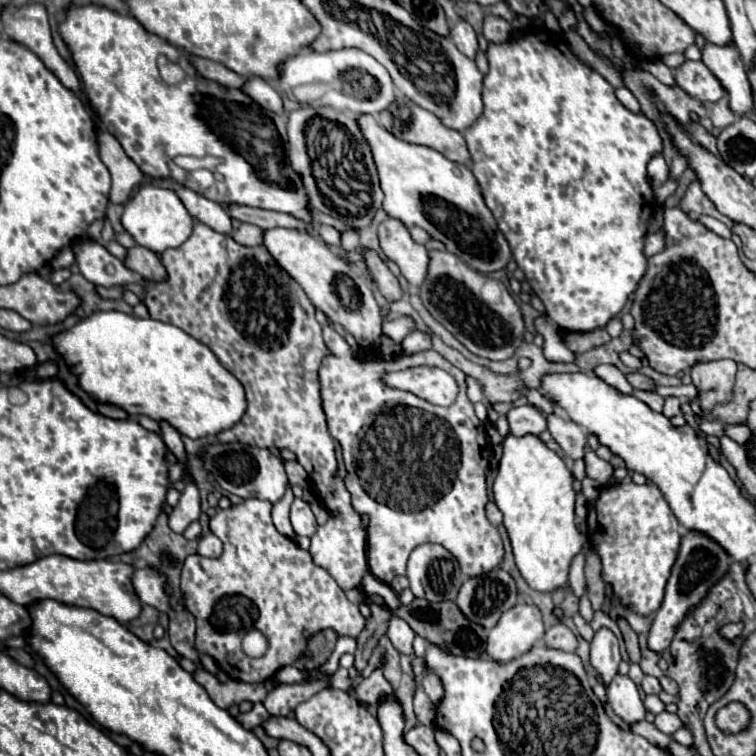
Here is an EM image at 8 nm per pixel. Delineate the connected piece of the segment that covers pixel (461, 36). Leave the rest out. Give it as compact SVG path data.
M459 21L451 29L451 39L463 55L467 55L471 61L475 61L477 51L479 51L479 43L477 43L477 33L473 31L473 27L467 21Z

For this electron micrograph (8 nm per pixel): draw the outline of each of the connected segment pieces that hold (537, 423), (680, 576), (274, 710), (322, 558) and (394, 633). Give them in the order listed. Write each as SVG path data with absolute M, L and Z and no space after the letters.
M531 405L515 407L507 413L507 421L511 427L511 435L523 437L523 435L539 435L547 429L545 417Z
M685 531L677 561L671 569L671 577L665 587L663 605L655 613L649 631L649 649L665 651L683 619L687 619L687 615L707 599L711 587L715 587L727 575L727 571L729 571L729 553L717 541L713 541L709 535L701 531Z
M327 679L303 683L303 685L279 685L267 695L263 705L271 715L283 715L285 717L291 711L295 711L295 707L299 703L307 701L309 697L313 697L315 693L319 693L325 687L327 687Z
M195 223L191 237L175 249L163 253L163 265L167 269L165 281L147 279L143 303L149 309L149 317L171 323L193 339L207 345L219 363L239 379L245 389L247 411L241 421L231 429L217 433L215 437L221 443L245 443L253 447L277 447L289 449L295 453L297 463L307 471L309 479L315 483L317 497L323 499L323 505L329 513L325 525L319 525L311 537L313 561L327 569L329 575L337 581L341 589L359 589L363 577L369 573L367 565L367 533L361 523L361 515L351 505L351 495L345 489L343 477L337 475L337 455L335 441L327 429L327 419L321 403L321 385L319 385L319 363L327 353L321 337L321 325L315 319L315 307L301 289L301 285L271 257L265 245L247 247L237 243L231 235L221 235L209 229L203 223Z
M393 617L389 621L389 629L387 635L391 639L391 643L395 645L395 649L403 655L413 655L413 639L415 639L415 631L399 617Z

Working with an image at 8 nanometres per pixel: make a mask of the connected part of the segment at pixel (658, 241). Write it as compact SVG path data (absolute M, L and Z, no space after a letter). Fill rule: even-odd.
M657 231L657 233L649 233L645 237L645 255L651 257L655 253L659 253L659 249L663 249L663 231Z

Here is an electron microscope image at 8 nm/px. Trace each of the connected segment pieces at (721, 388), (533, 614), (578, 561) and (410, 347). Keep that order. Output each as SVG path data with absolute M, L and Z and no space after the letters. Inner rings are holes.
M731 359L693 365L691 377L693 377L693 385L699 389L699 405L705 411L705 415L709 415L707 411L713 405L727 401L731 397L735 373L737 373L737 363Z
M517 603L503 613L495 629L487 637L487 655L491 661L505 665L531 651L535 643L543 639L545 627L541 613L535 605Z
M579 553L575 557L575 561L571 563L571 571L569 571L569 585L573 589L573 593L581 599L585 593L585 577L583 577L583 565L585 565L585 557L583 553Z
M411 331L403 341L401 341L401 349L403 355L415 355L421 351L431 349L431 337L427 333L419 333L419 331Z

